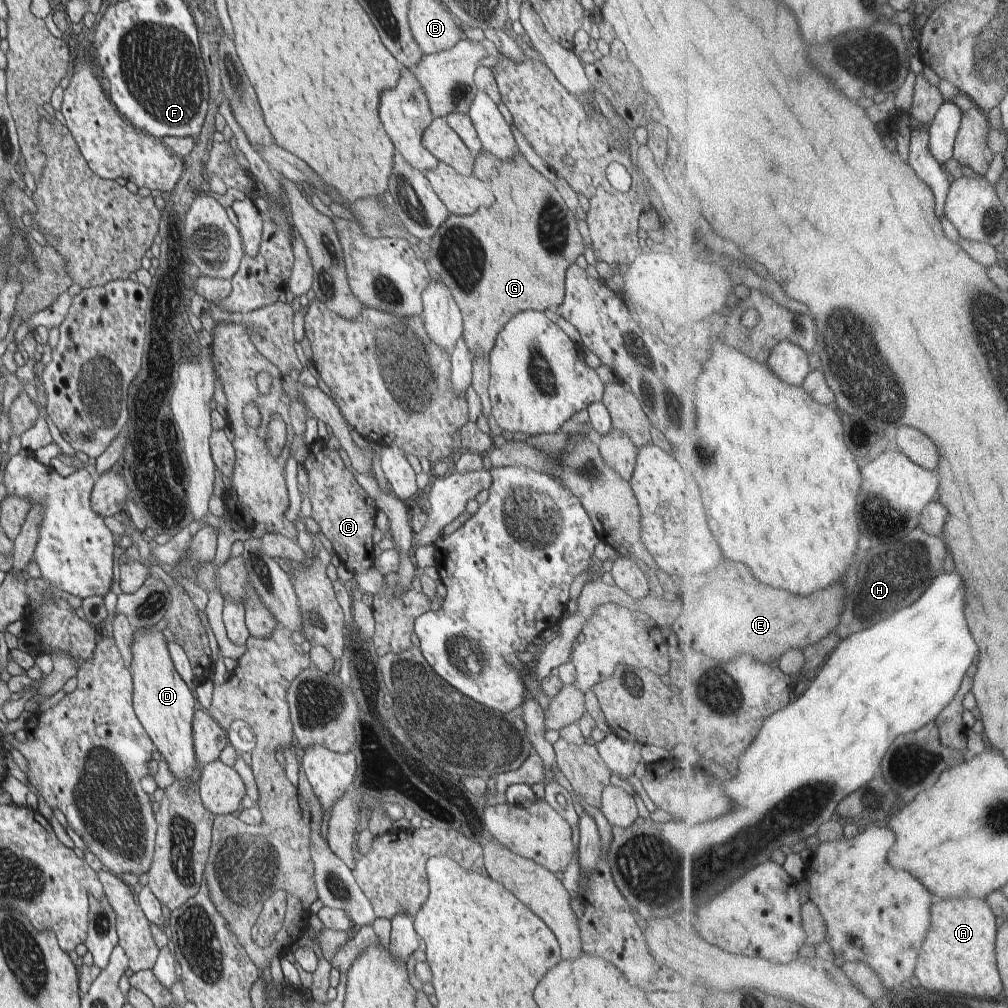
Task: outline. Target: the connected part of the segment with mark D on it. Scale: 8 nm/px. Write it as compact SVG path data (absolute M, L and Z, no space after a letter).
M152 627L134 630L131 644L130 672L133 676L133 707L144 730L165 758L175 782L186 790L188 783L198 784L201 768L193 745L193 716L197 711L196 696L174 666L169 642L162 631Z

